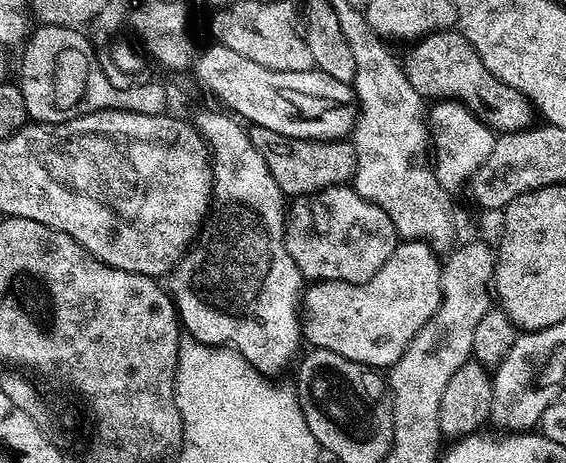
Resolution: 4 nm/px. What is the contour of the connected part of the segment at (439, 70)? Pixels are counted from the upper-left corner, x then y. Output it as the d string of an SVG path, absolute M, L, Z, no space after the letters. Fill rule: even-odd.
M460 30L430 32L422 36L412 45L409 57L403 60L405 77L411 86L423 98L430 96L430 101L456 100L468 112L475 114L494 133L521 132L525 128L534 127L535 107L532 100L527 99L519 90L507 86L487 66L483 66L483 58L467 42Z

